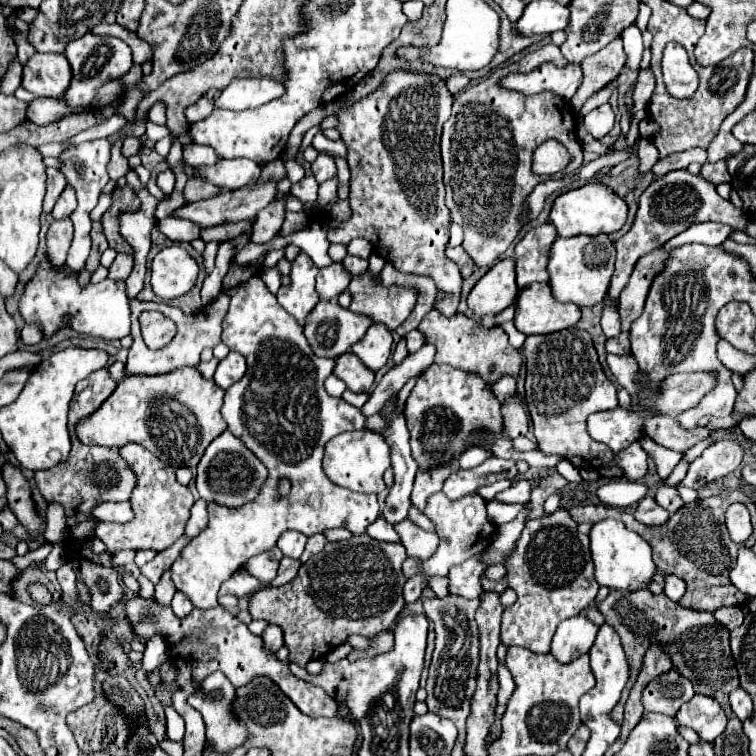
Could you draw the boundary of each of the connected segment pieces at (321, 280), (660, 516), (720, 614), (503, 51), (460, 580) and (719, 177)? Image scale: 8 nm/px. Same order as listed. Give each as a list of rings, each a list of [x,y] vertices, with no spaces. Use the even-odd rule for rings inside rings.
[[[331,264],[327,268],[321,268],[317,274],[319,300],[335,300],[341,292],[347,290],[349,282],[351,276],[347,276],[341,264]]]
[[[645,496],[635,510],[635,520],[645,526],[663,526],[669,520],[667,510],[663,510],[653,496]]]
[[[723,606],[715,612],[715,618],[721,626],[725,626],[729,632],[739,628],[743,624],[743,618],[745,618],[745,612],[741,606]]]
[[[503,16],[503,22],[501,22],[501,34],[499,34],[499,50],[497,50],[497,56],[493,58],[493,62],[477,72],[469,72],[469,78],[485,78],[491,70],[503,66],[511,56],[523,52],[527,46],[531,46],[533,42],[539,42],[543,38],[549,38],[549,36],[533,36],[533,38],[523,38],[517,34],[517,28],[515,24],[511,24],[507,20],[507,16]]]
[[[484,551],[449,570],[449,594],[459,594],[465,598],[478,598],[480,596],[483,592],[480,577],[488,567],[480,561]]]
[[[719,160],[719,162],[715,162],[715,164],[711,164],[711,162],[705,162],[705,164],[701,166],[701,172],[699,172],[699,176],[703,176],[705,180],[709,180],[711,184],[731,182],[731,176],[729,176],[729,172],[727,172],[727,166],[725,166],[725,162],[723,162],[723,160]]]

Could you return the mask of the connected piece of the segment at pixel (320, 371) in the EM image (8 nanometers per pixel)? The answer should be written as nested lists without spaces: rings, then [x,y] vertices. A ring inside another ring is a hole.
[[[235,260],[229,262],[229,272],[223,278],[221,286],[223,294],[229,294],[229,312],[223,320],[223,336],[221,340],[235,352],[243,354],[247,358],[247,372],[245,376],[235,382],[225,392],[225,404],[221,408],[221,414],[229,426],[229,432],[237,436],[269,470],[269,476],[265,484],[261,486],[261,492],[255,500],[239,506],[239,508],[227,508],[217,502],[209,502],[209,524],[207,528],[195,536],[179,554],[175,564],[171,566],[171,580],[175,582],[177,590],[181,590],[195,608],[215,608],[217,606],[217,594],[219,586],[231,578],[233,572],[237,572],[251,556],[261,554],[263,550],[269,550],[275,546],[277,538],[285,530],[297,530],[305,536],[319,534],[327,528],[345,528],[353,536],[367,534],[369,524],[375,522],[379,516],[379,504],[373,494],[357,494],[347,488],[341,488],[333,484],[327,474],[323,472],[323,448],[325,444],[349,430],[363,430],[365,428],[365,416],[359,408],[347,404],[343,398],[333,398],[325,392],[323,382],[333,372],[335,360],[317,358],[301,330],[301,324],[285,312],[277,298],[267,290],[265,282],[261,280],[259,268],[251,264],[239,264]],[[279,476],[287,476],[293,482],[291,494],[287,498],[277,500],[277,480]]]

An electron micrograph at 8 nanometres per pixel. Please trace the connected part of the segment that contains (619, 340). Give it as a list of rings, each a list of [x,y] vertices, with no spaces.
[[[621,332],[615,338],[607,340],[607,352],[615,354],[615,356],[627,356],[631,352],[631,342],[629,342],[629,334]]]

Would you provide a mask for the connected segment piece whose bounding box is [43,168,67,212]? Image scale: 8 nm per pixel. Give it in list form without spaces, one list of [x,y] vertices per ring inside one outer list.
[[[49,168],[47,170],[47,194],[45,194],[45,202],[43,202],[43,212],[51,212],[55,206],[55,200],[59,198],[59,194],[63,192],[63,188],[67,186],[65,176],[59,168]]]

